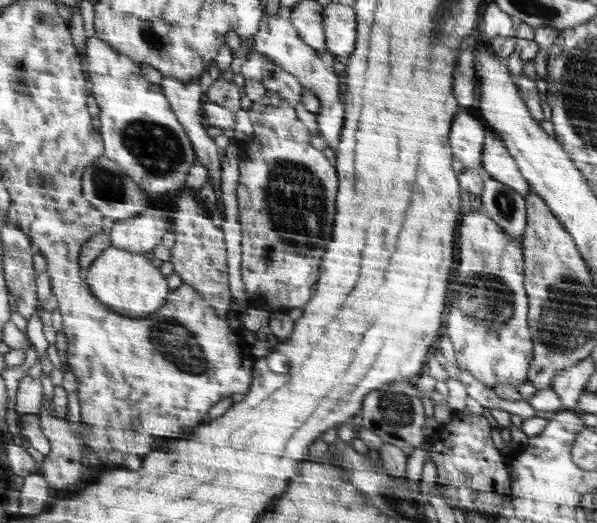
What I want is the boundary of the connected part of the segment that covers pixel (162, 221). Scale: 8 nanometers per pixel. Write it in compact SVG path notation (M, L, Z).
M146 209L137 217L115 221L112 233L112 247L130 253L148 255L148 251L156 249L164 234L170 228L168 211Z

